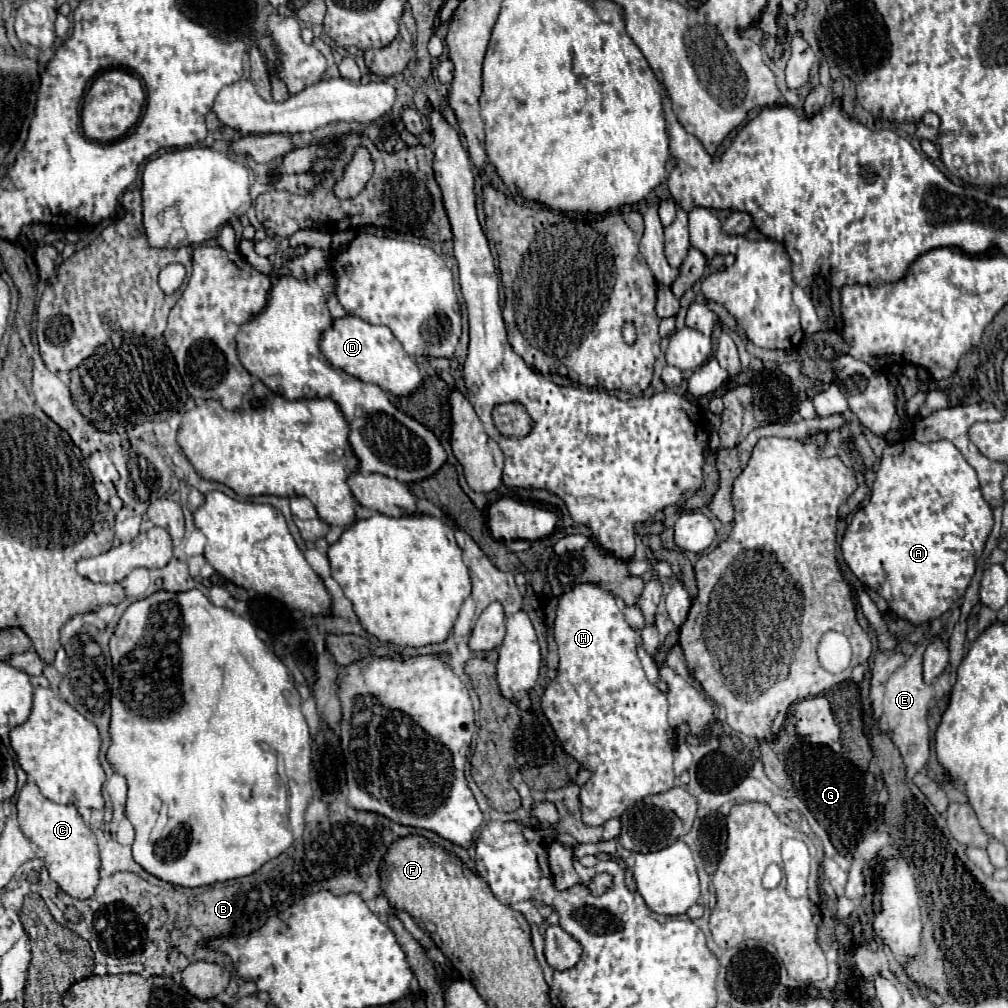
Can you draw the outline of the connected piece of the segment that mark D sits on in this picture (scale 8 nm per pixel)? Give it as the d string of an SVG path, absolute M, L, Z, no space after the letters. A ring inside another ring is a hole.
M350 314L336 318L332 326L320 336L320 352L332 366L362 382L378 384L382 390L388 390L394 396L408 396L422 384L422 374L416 360L404 352L402 344L394 338L390 328L368 324L362 318Z

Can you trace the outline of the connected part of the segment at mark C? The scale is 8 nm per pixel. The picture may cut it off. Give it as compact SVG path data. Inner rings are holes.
M28 782L18 792L18 824L26 838L38 846L38 854L44 858L50 878L72 898L86 900L94 894L100 870L100 852L94 832L84 824L74 806L56 804L44 798L34 782Z

